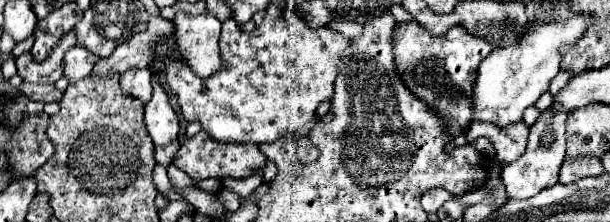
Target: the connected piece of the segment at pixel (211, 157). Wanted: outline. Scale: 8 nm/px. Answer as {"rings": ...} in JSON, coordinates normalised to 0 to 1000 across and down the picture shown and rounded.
{"rings":[[[330,586],[316,622],[303,631],[303,649],[287,694],[284,739],[290,757],[297,757],[300,775],[307,775],[320,820],[326,820],[326,811],[349,802],[349,793],[359,793],[359,802],[405,802],[405,793],[415,784],[418,757],[431,757],[434,721],[438,721],[434,694],[418,649],[372,649],[372,640],[356,640],[356,631],[346,631]]]}

